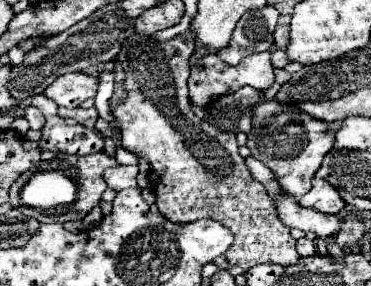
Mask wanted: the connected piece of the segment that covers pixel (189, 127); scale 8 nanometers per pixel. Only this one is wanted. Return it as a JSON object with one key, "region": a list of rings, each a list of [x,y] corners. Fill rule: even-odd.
{"region":[[[190,30],[166,42],[154,40],[152,34],[134,32],[134,36],[124,42],[116,58],[126,74],[124,98],[118,104],[110,104],[110,112],[118,122],[122,134],[122,146],[150,160],[152,172],[148,174],[148,180],[152,184],[150,188],[156,194],[156,206],[162,216],[178,224],[186,224],[198,218],[212,218],[234,234],[234,246],[214,260],[218,268],[228,270],[232,266],[242,266],[244,270],[250,270],[256,264],[290,266],[300,260],[300,254],[296,252],[296,240],[290,236],[290,228],[286,228],[278,220],[274,202],[270,200],[266,188],[260,182],[256,182],[248,172],[244,158],[238,154],[236,134],[224,132],[218,126],[214,126],[214,136],[212,136],[210,128],[204,128],[204,122],[190,108],[186,80],[190,76],[188,60],[192,54],[194,54],[194,40],[190,38]]]}

